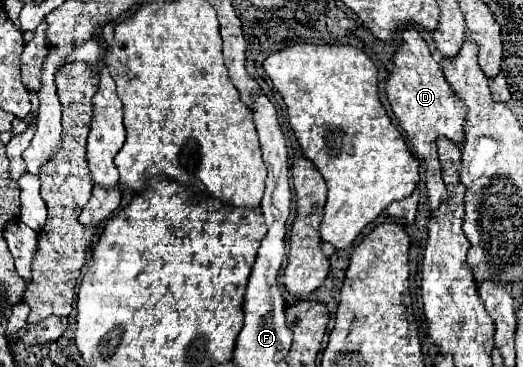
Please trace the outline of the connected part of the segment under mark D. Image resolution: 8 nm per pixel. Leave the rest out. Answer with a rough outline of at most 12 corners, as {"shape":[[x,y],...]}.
{"shape":[[402,31],[386,95],[426,165],[446,195],[436,139],[462,143],[466,107],[424,37]]}

